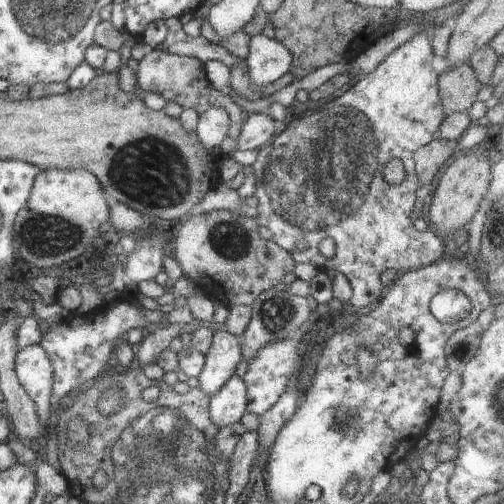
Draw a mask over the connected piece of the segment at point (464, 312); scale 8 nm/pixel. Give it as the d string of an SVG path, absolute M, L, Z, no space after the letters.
M451 288L440 289L440 292L432 297L429 305L432 316L444 323L462 321L472 310L470 300L462 292Z

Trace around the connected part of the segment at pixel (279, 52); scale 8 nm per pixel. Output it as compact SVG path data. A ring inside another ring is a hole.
M263 34L251 37L247 56L248 76L256 86L264 88L276 82L289 72L291 64L292 55L281 42Z

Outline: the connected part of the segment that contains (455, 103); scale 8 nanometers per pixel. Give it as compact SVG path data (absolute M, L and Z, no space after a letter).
M468 62L448 68L439 75L437 83L440 102L446 117L467 111L478 101L478 92L483 86Z

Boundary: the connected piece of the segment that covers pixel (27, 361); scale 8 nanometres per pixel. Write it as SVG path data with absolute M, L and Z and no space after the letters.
M40 344L21 348L15 358L15 371L22 388L34 402L36 410L42 412L42 423L40 423L42 428L51 427L54 370L44 348Z

